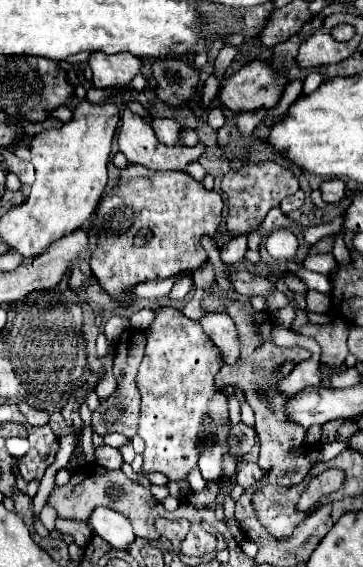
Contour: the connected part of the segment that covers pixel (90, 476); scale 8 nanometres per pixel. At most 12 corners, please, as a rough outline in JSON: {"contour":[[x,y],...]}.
{"contour":[[94,462],[56,486],[58,516],[88,522],[98,506],[132,520],[136,536],[158,540],[164,506],[122,470]]}

